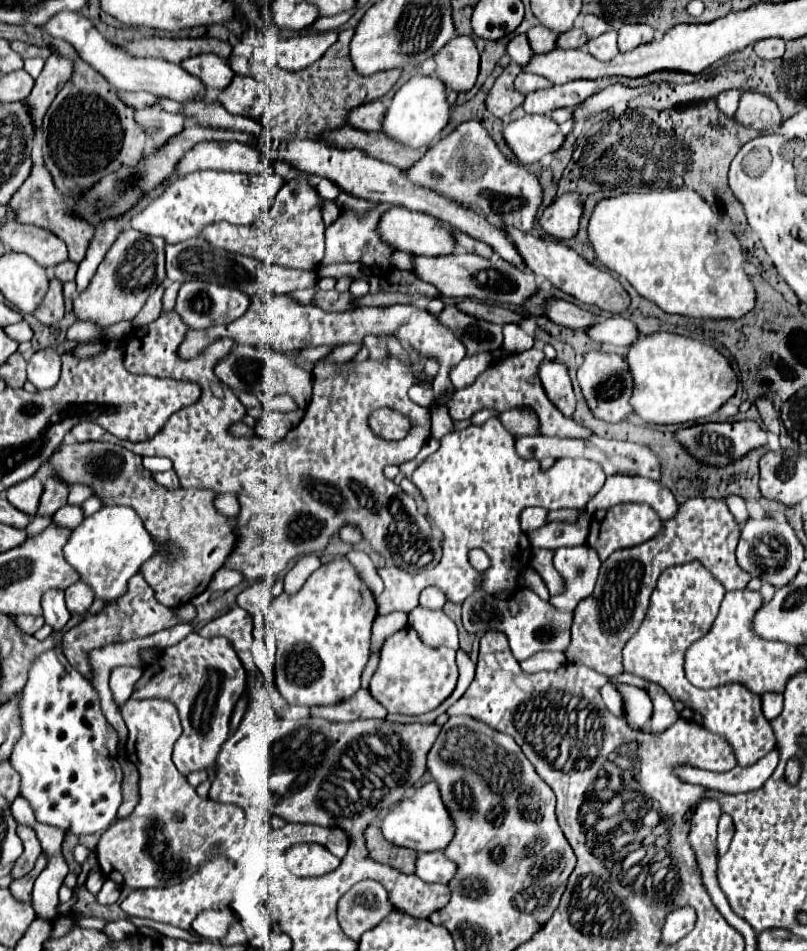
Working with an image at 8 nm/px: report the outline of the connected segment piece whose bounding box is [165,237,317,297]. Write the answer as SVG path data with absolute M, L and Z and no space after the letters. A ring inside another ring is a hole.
M193 237L187 241L181 241L177 245L167 245L165 247L167 255L167 279L169 281L207 281L207 283L217 283L217 285L227 285L233 289L241 289L249 297L255 293L277 293L277 295L287 295L297 289L313 289L317 285L317 271L309 273L303 269L287 269L287 267L277 267L277 265L263 265L257 259L249 259L219 247L209 245L201 237Z

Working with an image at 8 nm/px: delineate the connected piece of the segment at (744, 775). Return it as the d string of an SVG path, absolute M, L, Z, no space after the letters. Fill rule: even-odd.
M777 749L761 757L761 761L749 765L749 767L733 767L723 773L713 773L709 769L693 769L691 765L677 765L675 773L681 777L681 781L687 783L697 783L709 789L717 789L723 793L745 793L745 791L755 791L759 789L769 775L775 771L779 761Z

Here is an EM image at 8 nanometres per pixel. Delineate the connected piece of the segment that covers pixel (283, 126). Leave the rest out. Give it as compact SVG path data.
M353 29L341 31L337 43L327 49L327 53L325 53L325 57L321 57L321 61L317 61L309 69L303 69L297 73L281 69L275 75L269 71L267 71L267 75L261 75L261 69L257 69L257 65L251 59L231 55L229 65L237 75L251 75L251 77L263 81L269 89L271 101L259 119L263 129L267 129L279 137L313 139L317 133L345 125L347 123L345 117L347 117L349 109L353 109L355 105L379 99L395 85L401 69L391 69L391 71L369 75L369 77L355 73L355 69L349 61L351 37L353 37Z

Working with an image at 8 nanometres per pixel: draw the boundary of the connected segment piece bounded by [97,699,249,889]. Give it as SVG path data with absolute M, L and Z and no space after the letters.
M127 699L119 705L129 729L129 745L137 755L139 769L139 803L127 819L117 819L97 845L97 863L105 877L129 889L171 887L189 879L205 861L227 857L243 865L249 847L243 839L245 813L237 805L201 799L187 779L173 767L173 743L181 735L177 707L167 699Z

